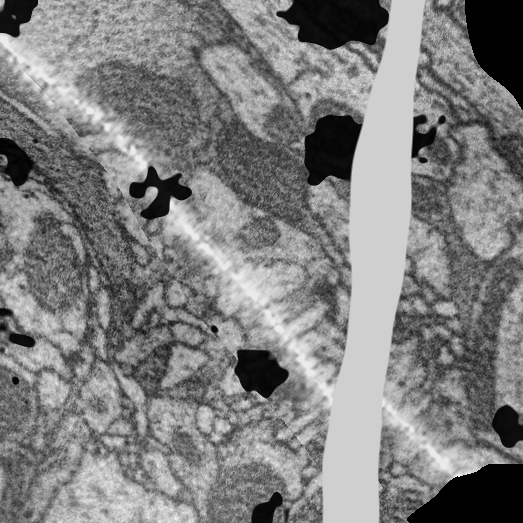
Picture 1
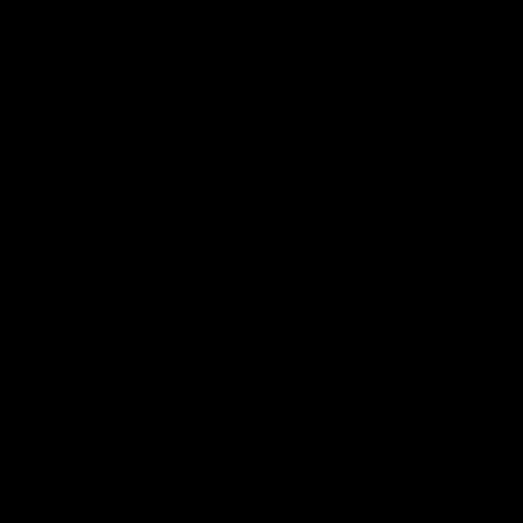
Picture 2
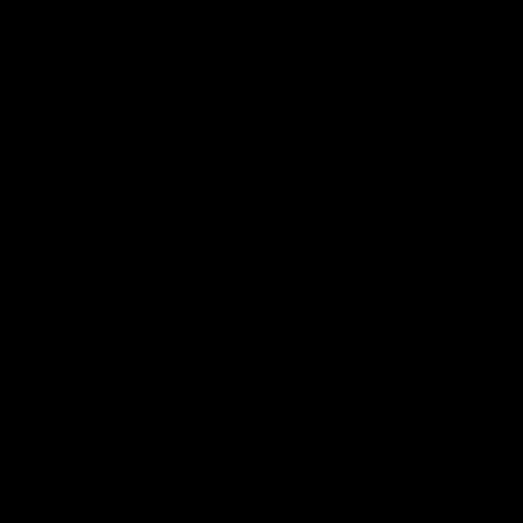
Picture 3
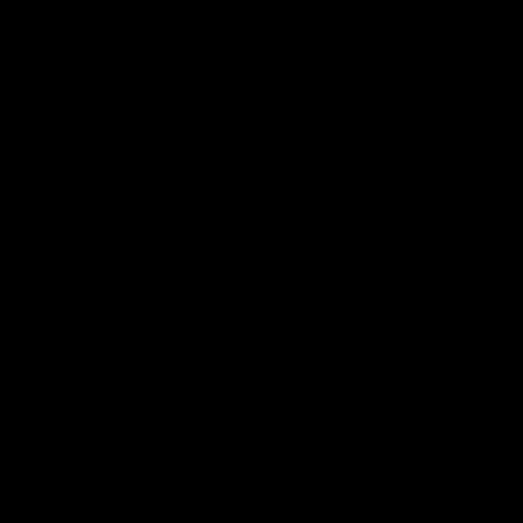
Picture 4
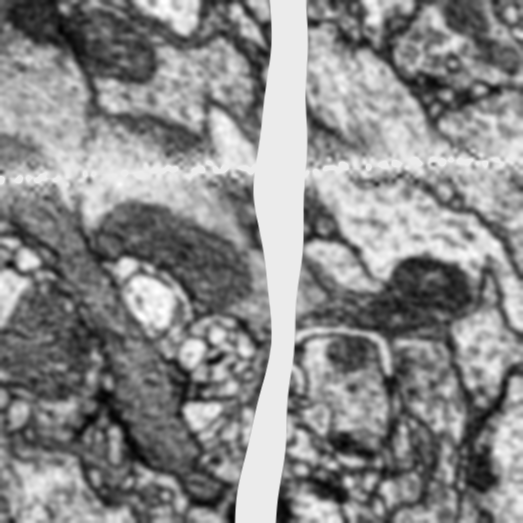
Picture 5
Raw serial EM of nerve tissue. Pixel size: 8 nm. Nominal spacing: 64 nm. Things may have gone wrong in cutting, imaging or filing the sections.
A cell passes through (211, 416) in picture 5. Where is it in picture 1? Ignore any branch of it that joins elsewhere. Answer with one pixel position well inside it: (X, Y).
(182, 363)

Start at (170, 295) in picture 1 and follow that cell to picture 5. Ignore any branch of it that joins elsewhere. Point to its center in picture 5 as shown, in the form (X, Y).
(192, 352)

